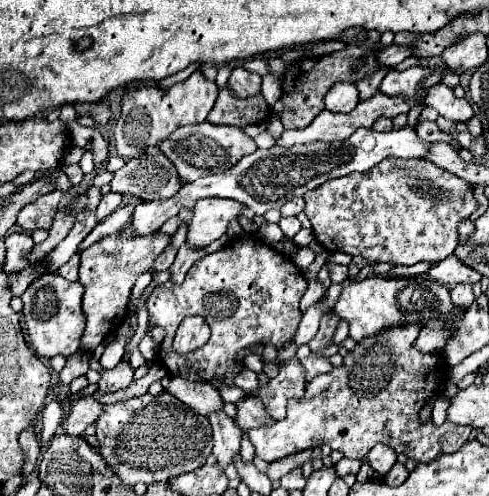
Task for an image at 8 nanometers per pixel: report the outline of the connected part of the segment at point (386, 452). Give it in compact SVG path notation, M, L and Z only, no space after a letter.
M383 444L373 446L371 452L367 454L369 466L371 466L377 474L381 474L381 476L385 476L385 474L391 470L391 466L395 464L395 460L397 460L395 450L389 448L389 446L383 446Z

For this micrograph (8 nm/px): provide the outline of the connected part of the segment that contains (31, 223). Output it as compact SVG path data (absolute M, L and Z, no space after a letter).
M53 190L49 194L39 196L35 202L27 204L19 214L17 214L17 226L23 228L23 232L33 232L37 228L49 230L51 222L61 206L61 196L63 192Z

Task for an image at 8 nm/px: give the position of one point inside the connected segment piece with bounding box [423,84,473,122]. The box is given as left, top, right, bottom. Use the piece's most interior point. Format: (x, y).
(441, 97)

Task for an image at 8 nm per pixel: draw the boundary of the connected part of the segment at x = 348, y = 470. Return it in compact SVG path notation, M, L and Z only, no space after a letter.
M343 458L335 464L335 472L339 478L347 476L347 474L357 474L361 468L361 460L351 460L351 458Z

